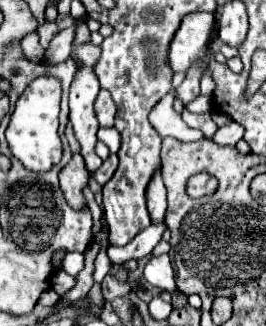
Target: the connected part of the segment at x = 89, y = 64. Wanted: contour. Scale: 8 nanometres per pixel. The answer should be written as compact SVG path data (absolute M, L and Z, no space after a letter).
M89 44L89 46L83 46L83 48L73 46L73 52L75 52L77 58L83 62L83 66L77 70L75 82L71 84L71 92L69 92L69 108L71 108L71 114L69 114L69 120L71 120L71 124L73 124L73 132L75 132L77 142L81 144L81 156L83 156L83 160L85 160L85 168L87 168L89 174L93 174L95 170L99 170L99 166L101 166L101 162L103 162L103 160L95 154L99 122L97 122L95 112L93 112L93 102L95 102L99 90L101 90L101 88L99 88L99 82L97 82L97 78L95 78L95 74L93 74L93 66L95 66L99 54L101 54L101 48L99 48L99 46L91 46L91 44Z

